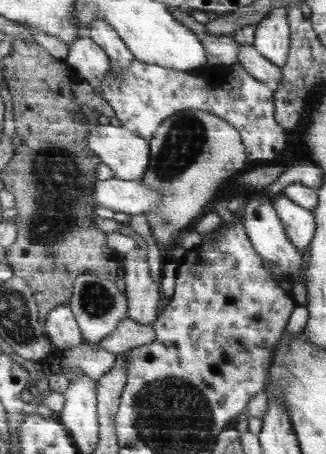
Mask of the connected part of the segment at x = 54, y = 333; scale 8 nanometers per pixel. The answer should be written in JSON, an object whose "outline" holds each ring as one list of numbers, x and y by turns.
{"outline":[[69,302,59,304,54,308,47,316,44,327,51,342,62,352,84,341,77,316,73,313]]}

